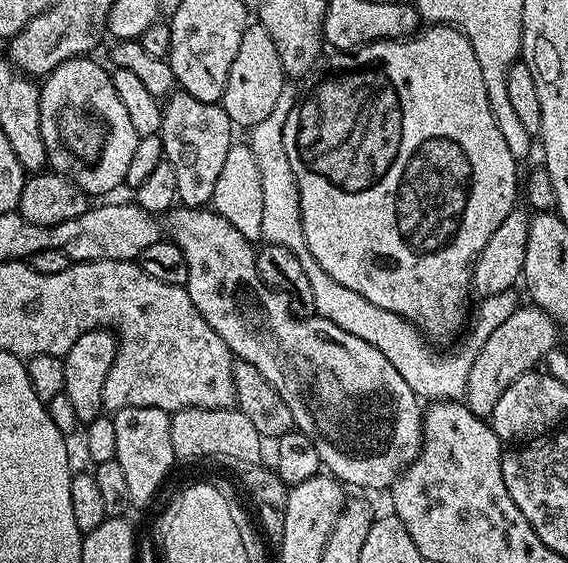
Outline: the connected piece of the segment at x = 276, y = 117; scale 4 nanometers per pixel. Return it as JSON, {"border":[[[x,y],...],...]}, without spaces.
{"border":[[[285,85],[278,101],[274,104],[274,109],[263,121],[258,121],[250,129],[252,141],[250,148],[254,161],[258,165],[258,174],[261,177],[262,187],[262,223],[260,234],[264,243],[281,243],[286,245],[302,261],[302,269],[306,269],[306,277],[310,280],[310,290],[314,293],[314,305],[316,315],[321,319],[334,321],[346,333],[354,333],[354,337],[362,337],[366,345],[374,345],[394,369],[398,369],[398,374],[406,380],[406,385],[421,400],[439,401],[442,399],[463,400],[466,381],[470,377],[470,365],[474,365],[474,357],[486,345],[486,337],[510,317],[518,306],[515,290],[503,291],[497,295],[490,295],[479,300],[480,308],[475,308],[470,319],[470,326],[466,334],[455,344],[453,351],[448,351],[445,355],[439,355],[436,351],[431,351],[429,340],[414,326],[406,322],[398,313],[390,313],[390,309],[382,309],[374,305],[374,301],[366,301],[362,293],[354,289],[346,289],[346,285],[341,285],[339,281],[334,281],[322,265],[310,253],[310,249],[304,240],[304,229],[302,217],[300,216],[300,190],[294,177],[294,169],[290,169],[290,157],[286,157],[284,148],[284,126],[286,117],[290,109],[294,109],[298,98],[297,88]]]}

